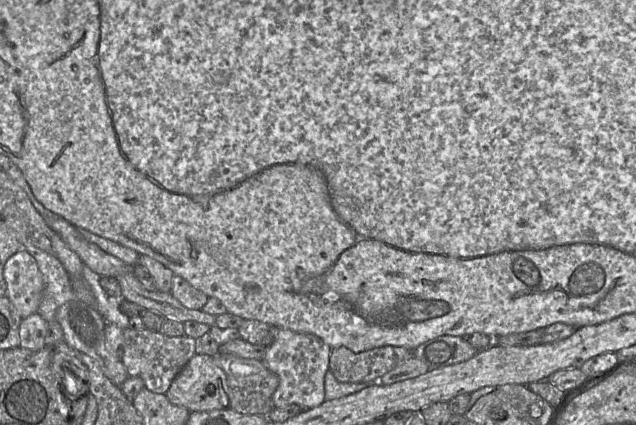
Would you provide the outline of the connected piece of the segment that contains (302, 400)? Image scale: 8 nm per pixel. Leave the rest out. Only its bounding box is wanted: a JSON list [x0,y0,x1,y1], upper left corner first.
[263,328,332,409]

